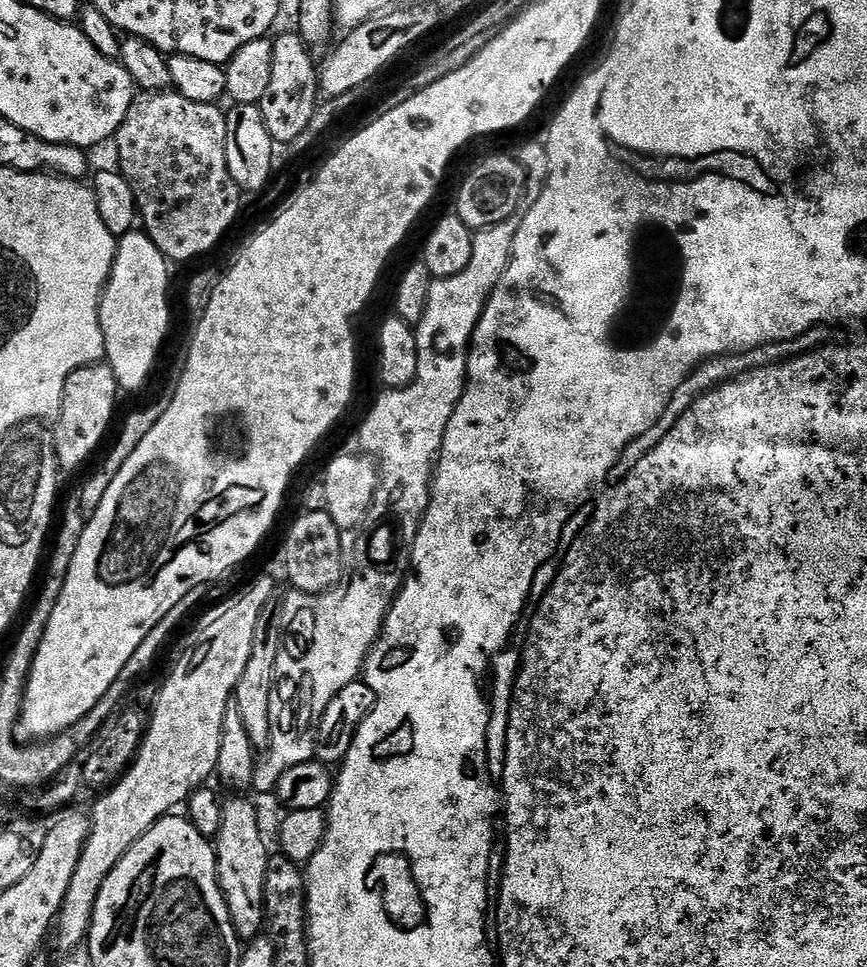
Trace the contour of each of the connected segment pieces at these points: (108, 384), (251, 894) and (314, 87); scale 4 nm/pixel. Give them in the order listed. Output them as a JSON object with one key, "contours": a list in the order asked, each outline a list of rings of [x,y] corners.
{"contours":[[[[106,362],[88,364],[74,370],[70,378],[66,378],[60,411],[54,417],[56,425],[50,428],[56,447],[56,462],[65,473],[82,467],[91,458],[92,451],[99,446],[100,439],[107,434],[112,424],[112,415],[116,412],[116,392],[118,385],[114,370]]],[[[232,794],[229,800],[223,801],[220,822],[220,832],[214,837],[214,847],[216,849],[216,878],[220,882],[220,888],[224,891],[224,900],[228,903],[232,925],[237,937],[241,941],[251,942],[261,935],[263,926],[266,924],[266,900],[264,904],[264,879],[268,876],[268,856],[270,850],[262,842],[262,834],[258,830],[258,818],[255,817],[253,801],[243,800],[243,795]]],[[[299,31],[284,32],[280,37],[272,40],[272,69],[270,70],[270,84],[266,86],[266,94],[260,99],[260,113],[264,119],[264,125],[273,141],[278,143],[290,143],[310,123],[318,105],[318,64],[312,61],[313,53],[300,36]]]]}

